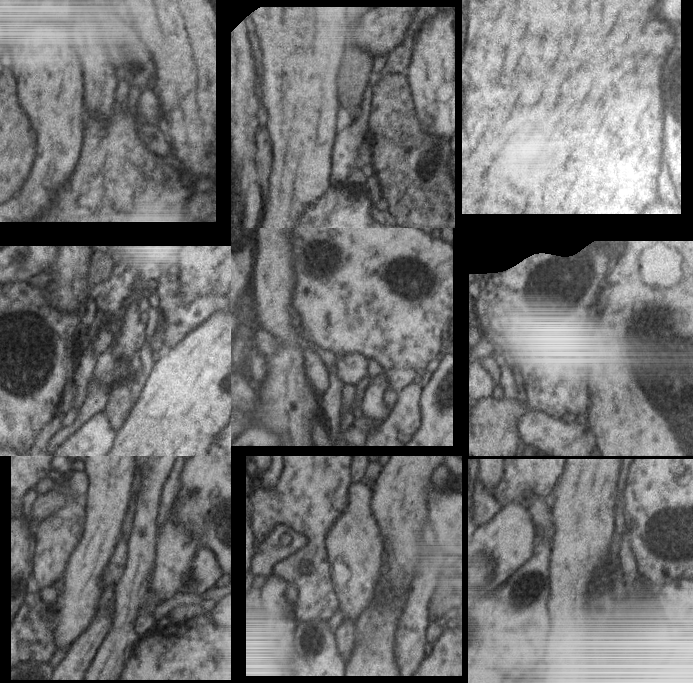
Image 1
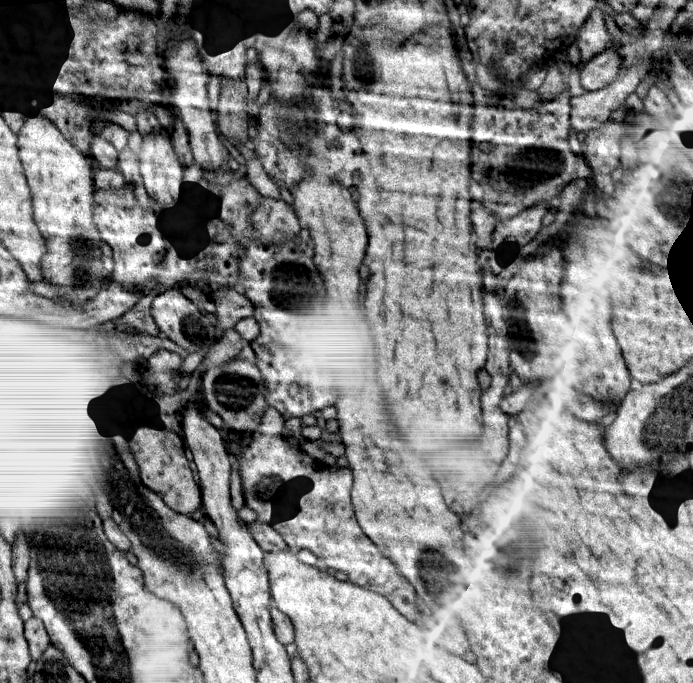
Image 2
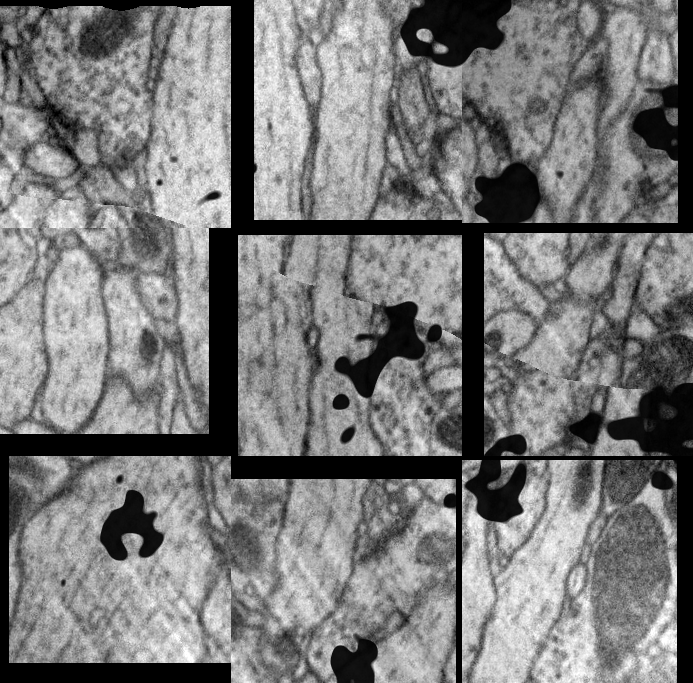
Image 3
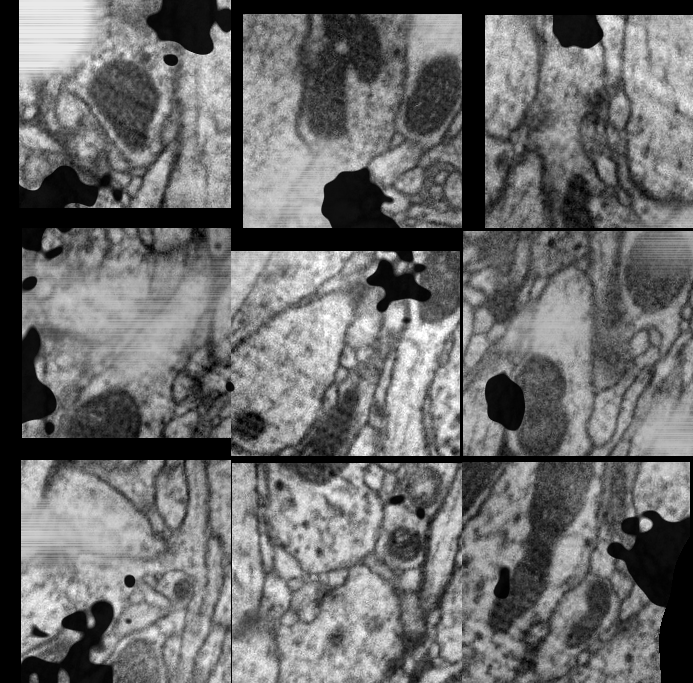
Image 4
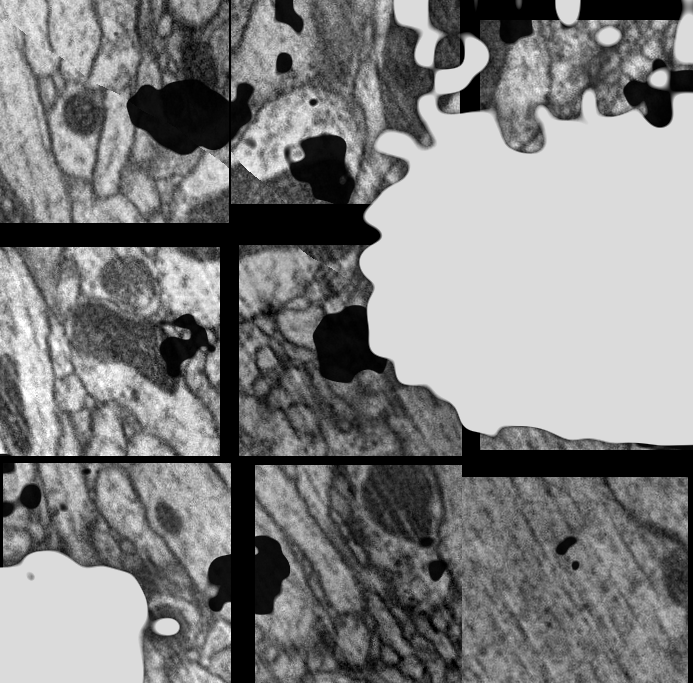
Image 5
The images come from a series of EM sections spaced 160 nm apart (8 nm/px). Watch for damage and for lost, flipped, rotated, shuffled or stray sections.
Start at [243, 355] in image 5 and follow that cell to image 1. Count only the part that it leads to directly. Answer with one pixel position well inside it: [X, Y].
[375, 408]

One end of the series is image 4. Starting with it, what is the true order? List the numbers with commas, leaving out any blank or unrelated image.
4, 2, 3, 1, 5

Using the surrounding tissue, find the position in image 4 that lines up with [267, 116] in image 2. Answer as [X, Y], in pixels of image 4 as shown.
[133, 249]

